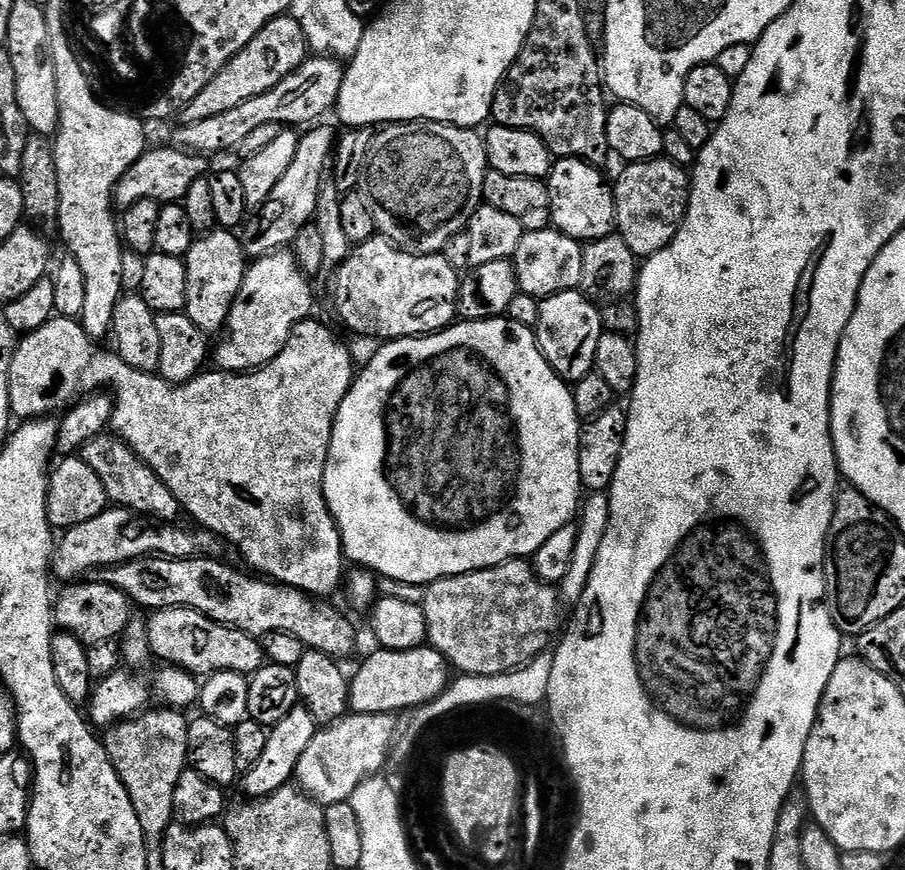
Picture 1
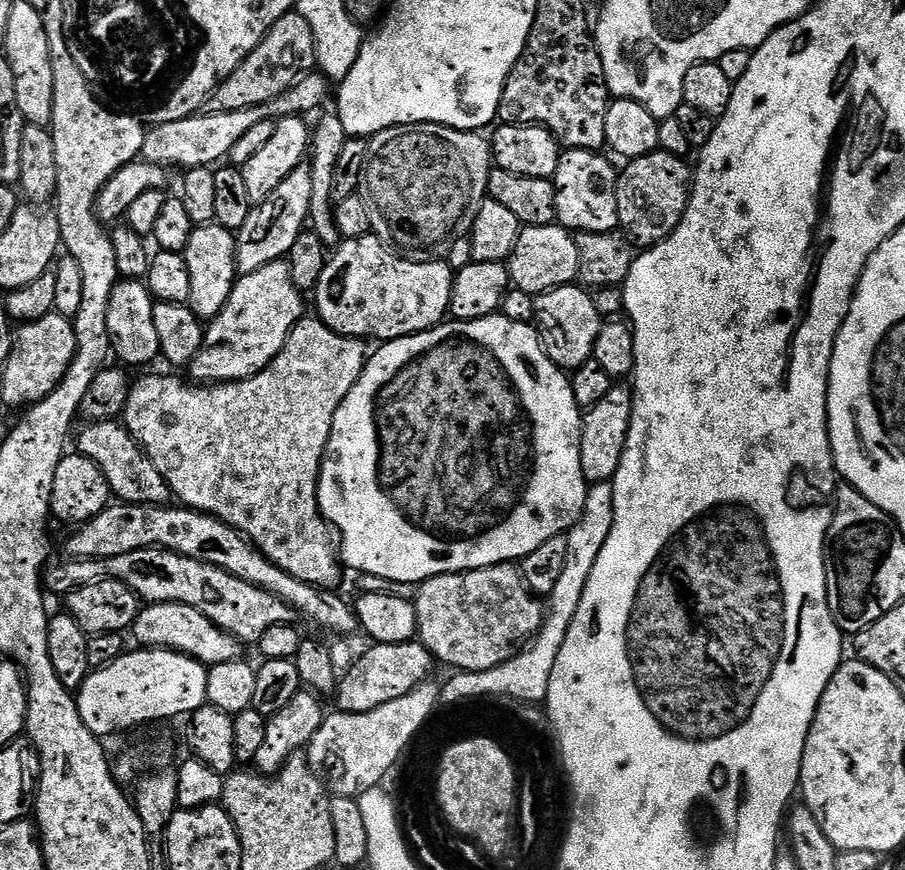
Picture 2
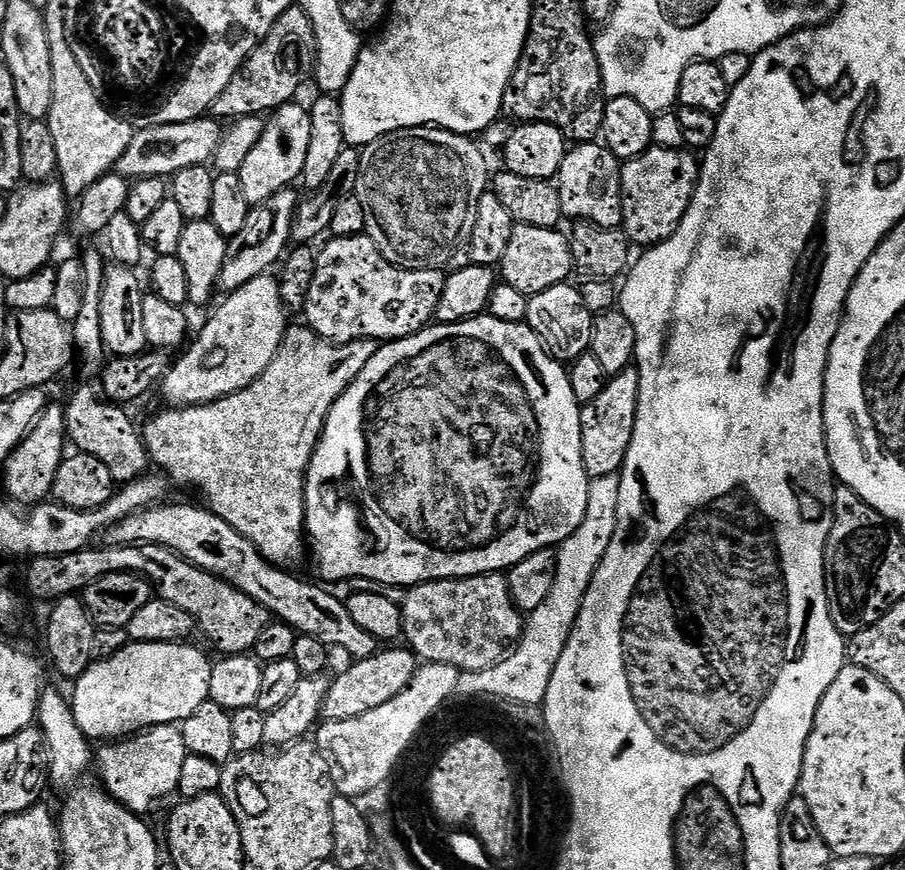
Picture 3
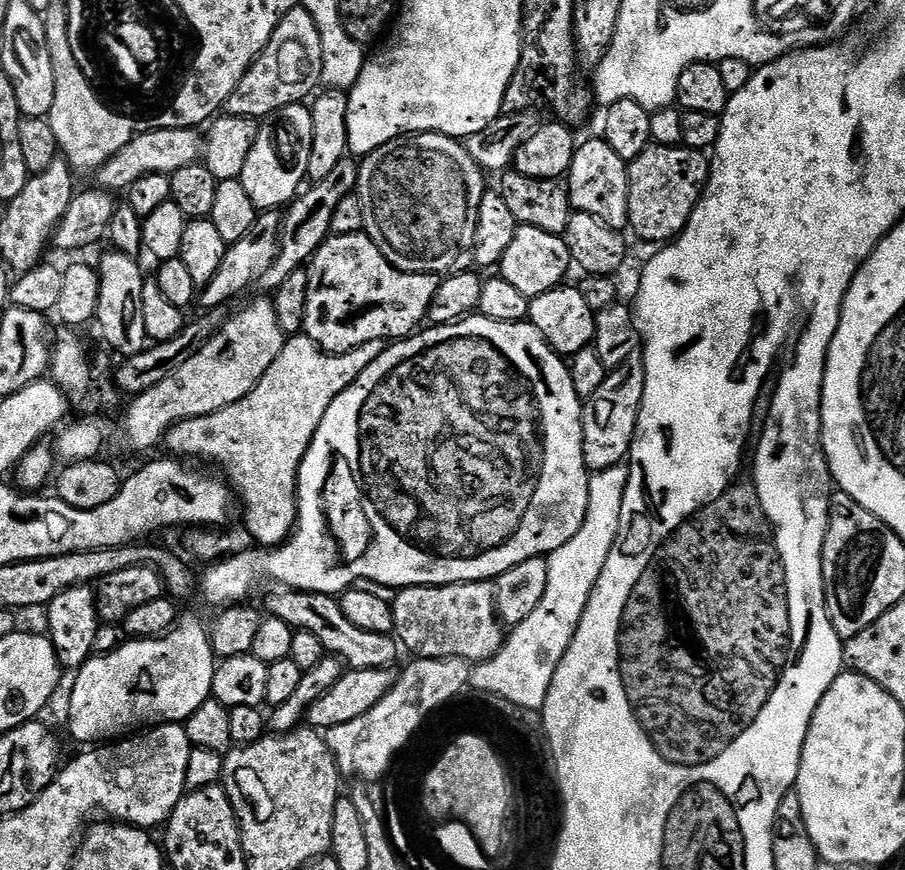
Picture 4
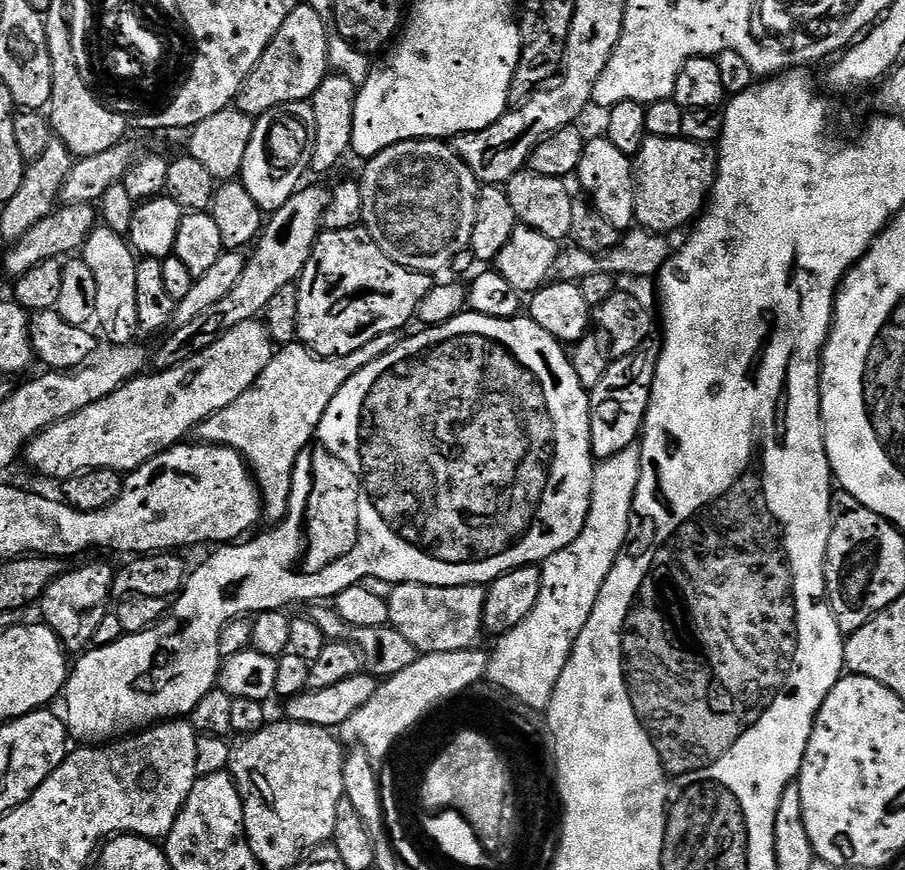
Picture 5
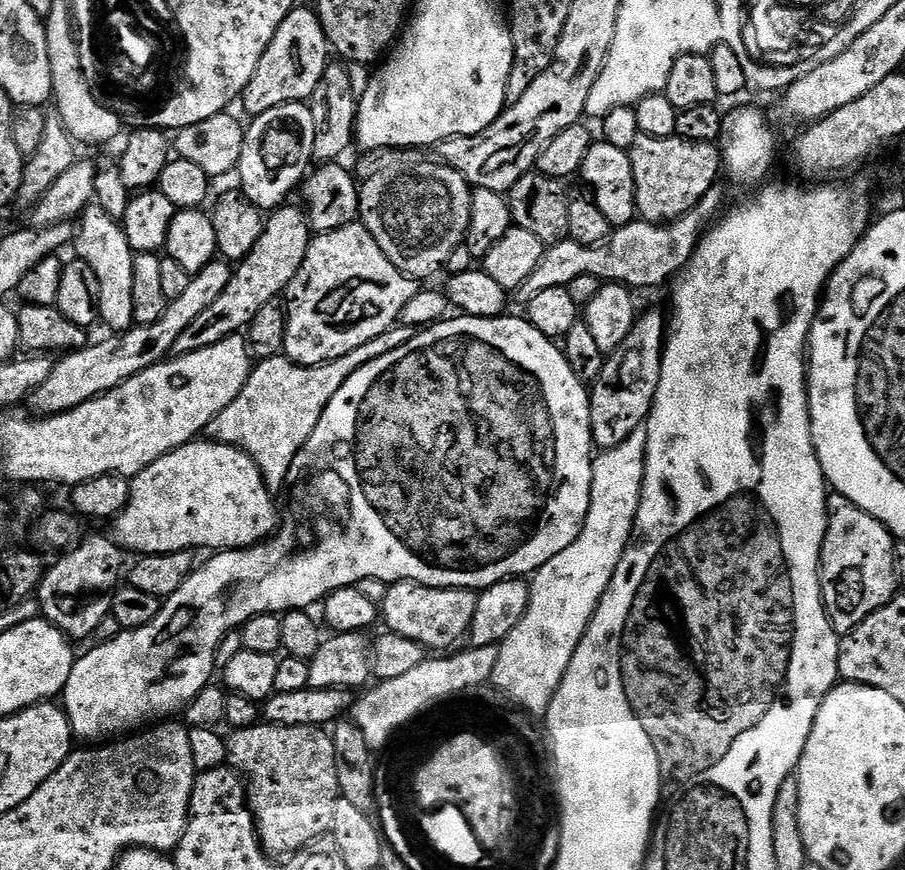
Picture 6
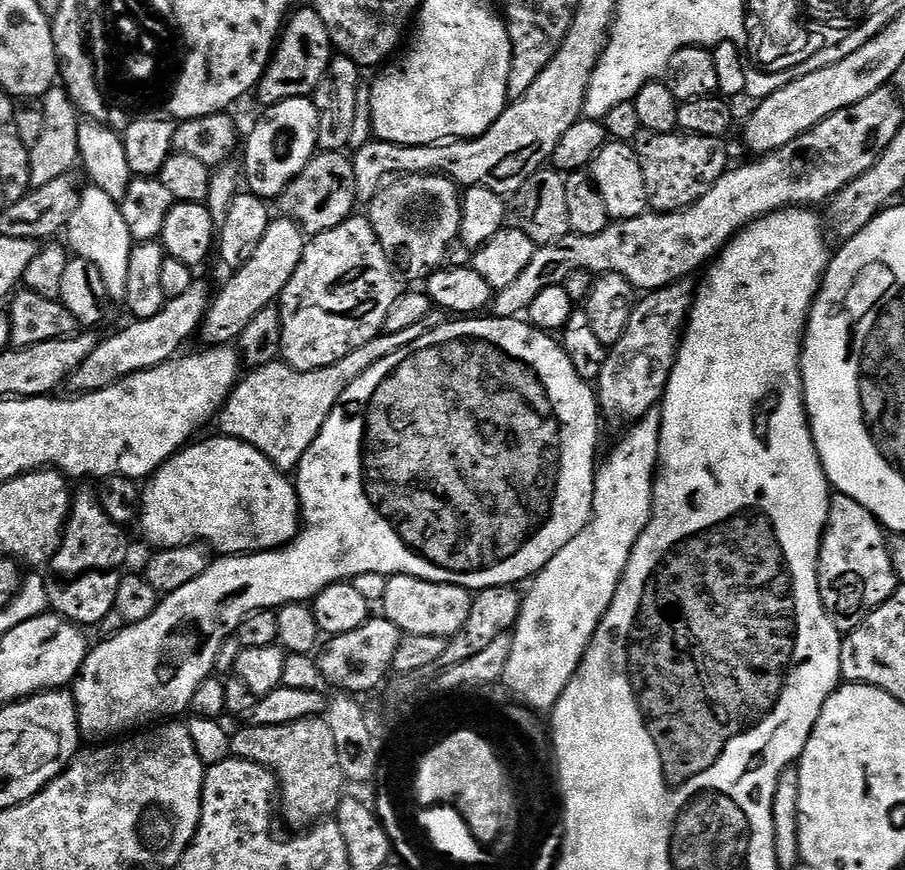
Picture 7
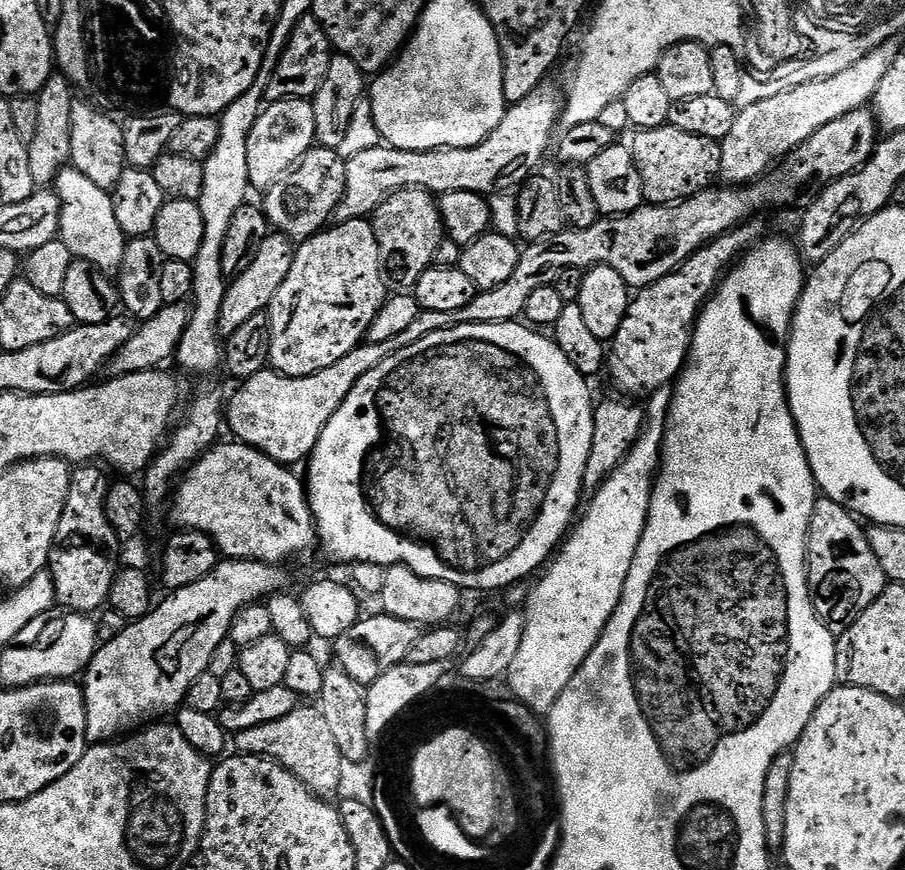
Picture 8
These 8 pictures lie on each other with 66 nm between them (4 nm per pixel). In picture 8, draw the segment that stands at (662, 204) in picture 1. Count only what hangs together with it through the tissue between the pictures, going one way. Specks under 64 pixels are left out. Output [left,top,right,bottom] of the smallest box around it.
[630,123,722,204]

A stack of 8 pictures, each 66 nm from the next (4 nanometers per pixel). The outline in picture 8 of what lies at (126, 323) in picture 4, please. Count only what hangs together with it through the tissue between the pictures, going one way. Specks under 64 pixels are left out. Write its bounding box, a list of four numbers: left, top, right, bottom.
[54,166,126,273]

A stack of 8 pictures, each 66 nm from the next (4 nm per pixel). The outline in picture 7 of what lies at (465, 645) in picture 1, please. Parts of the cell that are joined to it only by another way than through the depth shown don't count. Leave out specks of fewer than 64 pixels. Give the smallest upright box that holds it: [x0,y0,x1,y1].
[382,576,473,641]

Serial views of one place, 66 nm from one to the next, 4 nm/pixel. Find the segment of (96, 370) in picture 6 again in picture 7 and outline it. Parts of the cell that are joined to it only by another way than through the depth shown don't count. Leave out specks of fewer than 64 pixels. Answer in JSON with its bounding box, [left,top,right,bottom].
[67,282,210,394]

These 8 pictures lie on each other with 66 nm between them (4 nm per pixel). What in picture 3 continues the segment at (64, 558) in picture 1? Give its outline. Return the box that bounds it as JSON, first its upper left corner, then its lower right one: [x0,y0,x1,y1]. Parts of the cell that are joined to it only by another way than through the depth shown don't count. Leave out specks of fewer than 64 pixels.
[103,503,377,661]

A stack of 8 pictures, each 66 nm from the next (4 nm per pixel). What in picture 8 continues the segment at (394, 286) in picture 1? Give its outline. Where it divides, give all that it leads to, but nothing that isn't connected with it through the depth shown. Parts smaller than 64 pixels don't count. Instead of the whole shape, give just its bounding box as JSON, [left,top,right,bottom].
[266,219,386,378]

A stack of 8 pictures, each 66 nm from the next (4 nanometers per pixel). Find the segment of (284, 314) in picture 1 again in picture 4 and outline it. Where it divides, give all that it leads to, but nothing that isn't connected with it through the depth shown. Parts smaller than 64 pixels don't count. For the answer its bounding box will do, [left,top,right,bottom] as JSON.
[124,299,286,452]

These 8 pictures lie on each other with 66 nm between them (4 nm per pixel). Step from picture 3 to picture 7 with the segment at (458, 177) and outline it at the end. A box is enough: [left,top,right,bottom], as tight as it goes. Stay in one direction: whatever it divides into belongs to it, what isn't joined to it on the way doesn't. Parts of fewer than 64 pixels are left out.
[366,175,461,282]

